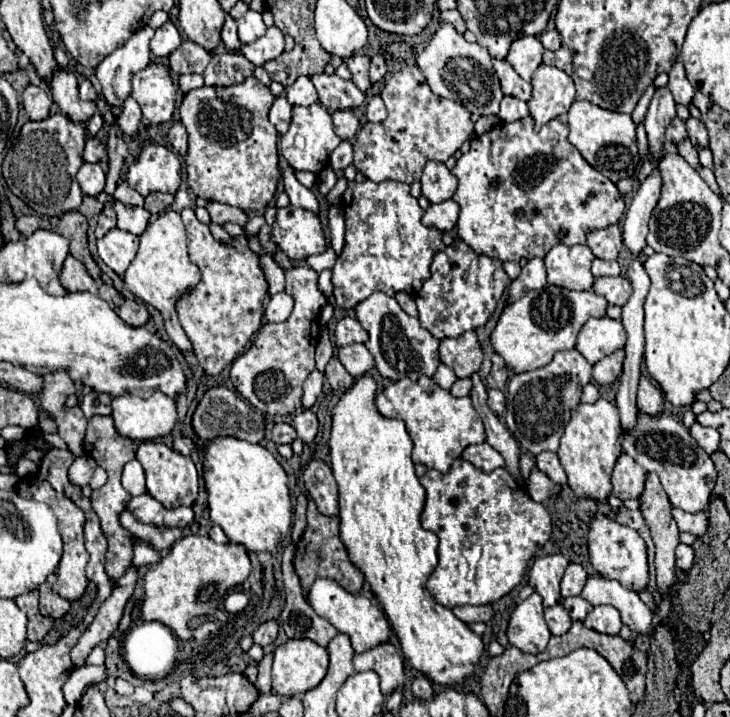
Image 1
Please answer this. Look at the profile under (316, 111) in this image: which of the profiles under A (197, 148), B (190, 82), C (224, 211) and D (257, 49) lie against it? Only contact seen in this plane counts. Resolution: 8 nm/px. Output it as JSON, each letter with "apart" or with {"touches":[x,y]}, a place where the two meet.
{"A":{"touches":[278,144]},"B":"apart","C":"apart","D":"apart"}

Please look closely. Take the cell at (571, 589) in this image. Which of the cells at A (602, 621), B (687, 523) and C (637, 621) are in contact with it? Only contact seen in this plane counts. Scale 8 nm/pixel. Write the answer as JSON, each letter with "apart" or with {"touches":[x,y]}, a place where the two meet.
{"A":"apart","B":"apart","C":{"touches":[584,584]}}

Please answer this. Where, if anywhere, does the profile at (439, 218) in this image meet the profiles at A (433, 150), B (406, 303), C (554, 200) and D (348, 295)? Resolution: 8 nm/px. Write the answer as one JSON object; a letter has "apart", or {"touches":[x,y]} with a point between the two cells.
{"A":"apart","B":"apart","C":{"touches":[458,214]},"D":{"touches":[427,225]}}

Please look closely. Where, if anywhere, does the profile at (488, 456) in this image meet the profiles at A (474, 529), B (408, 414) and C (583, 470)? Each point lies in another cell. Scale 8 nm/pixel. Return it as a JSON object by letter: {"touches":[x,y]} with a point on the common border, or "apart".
{"A":{"touches":[478,468]},"B":{"touches":[471,444]},"C":"apart"}

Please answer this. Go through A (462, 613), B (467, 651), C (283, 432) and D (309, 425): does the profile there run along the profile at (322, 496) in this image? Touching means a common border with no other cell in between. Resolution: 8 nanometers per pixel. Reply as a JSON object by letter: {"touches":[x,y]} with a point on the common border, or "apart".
{"A":"apart","B":{"touches":[337,489]},"C":"apart","D":"apart"}

